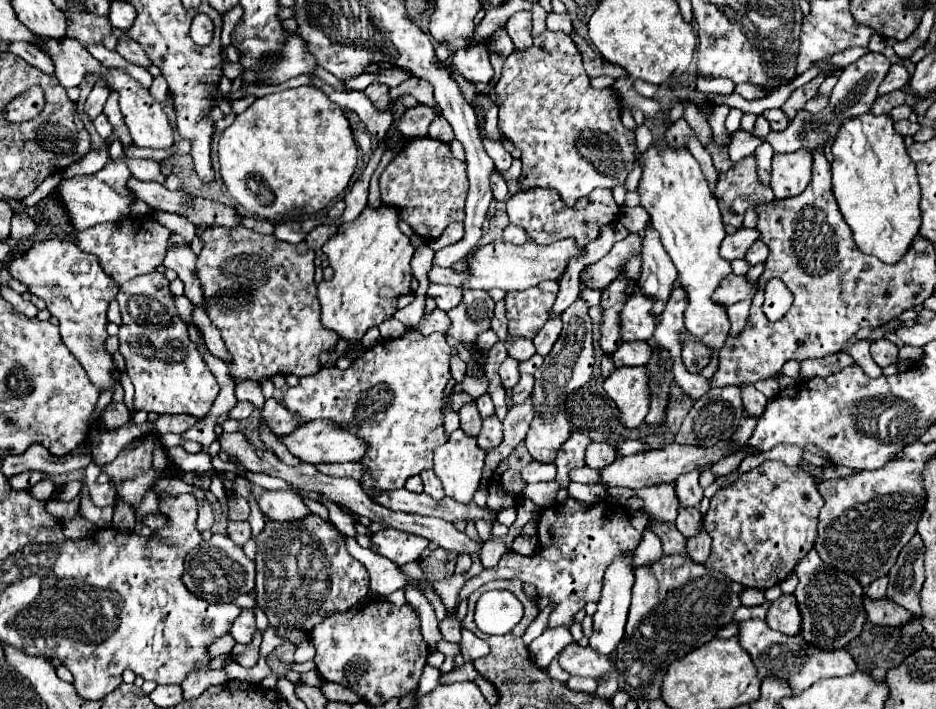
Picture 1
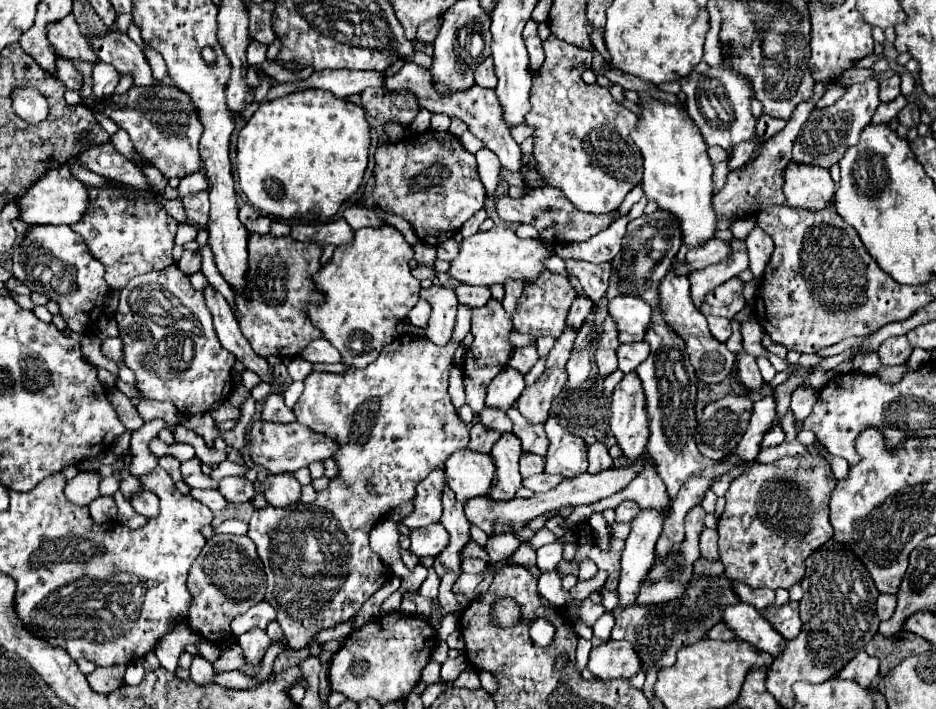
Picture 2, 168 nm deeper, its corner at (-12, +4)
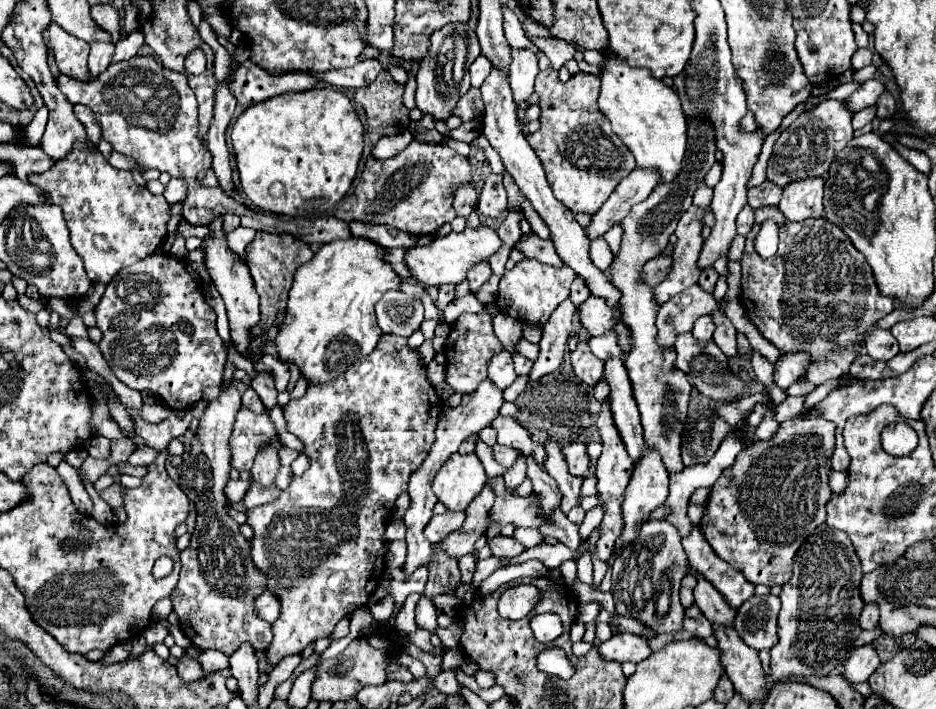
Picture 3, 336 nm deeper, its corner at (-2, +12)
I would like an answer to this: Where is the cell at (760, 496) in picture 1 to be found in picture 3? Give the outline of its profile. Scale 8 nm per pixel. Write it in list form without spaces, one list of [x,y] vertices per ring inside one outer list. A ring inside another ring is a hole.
[[[818,416],[782,422],[778,434],[766,442],[752,442],[740,456],[736,456],[732,468],[726,468],[722,476],[712,486],[710,498],[706,502],[700,528],[716,550],[716,554],[726,560],[732,568],[740,570],[744,578],[752,584],[786,584],[792,578],[792,560],[800,544],[826,520],[826,502],[832,496],[828,488],[828,474],[832,466],[828,464],[834,448],[834,430],[836,426]]]

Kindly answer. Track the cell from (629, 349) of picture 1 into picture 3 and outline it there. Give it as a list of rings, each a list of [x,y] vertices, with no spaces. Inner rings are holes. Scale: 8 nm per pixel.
[[[608,332],[608,336],[590,338],[590,350],[604,362],[610,358],[624,358],[624,350],[620,348],[618,336],[614,332]]]

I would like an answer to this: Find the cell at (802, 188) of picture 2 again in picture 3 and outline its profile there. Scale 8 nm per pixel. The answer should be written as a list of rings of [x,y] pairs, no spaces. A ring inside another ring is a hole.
[[[804,178],[792,184],[786,184],[782,190],[782,200],[778,208],[788,216],[788,220],[806,220],[822,216],[822,188],[824,180]]]

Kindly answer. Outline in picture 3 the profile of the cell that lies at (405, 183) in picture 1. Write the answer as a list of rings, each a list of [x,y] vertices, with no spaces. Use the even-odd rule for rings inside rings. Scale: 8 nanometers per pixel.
[[[412,140],[400,154],[388,160],[380,160],[370,154],[364,162],[364,170],[360,174],[360,182],[356,184],[354,192],[336,206],[336,216],[344,222],[360,220],[360,222],[370,222],[370,224],[388,224],[412,236],[434,234],[442,224],[452,222],[456,218],[456,212],[452,206],[454,196],[460,186],[470,184],[470,182],[472,182],[472,170],[470,170],[468,158],[460,156],[446,144],[428,144],[428,142]]]

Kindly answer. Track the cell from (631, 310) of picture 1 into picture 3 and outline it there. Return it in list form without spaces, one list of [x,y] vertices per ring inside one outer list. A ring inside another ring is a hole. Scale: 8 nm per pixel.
[[[590,296],[582,306],[578,306],[578,314],[590,336],[602,336],[610,332],[622,318],[620,306],[610,306],[598,296]]]

